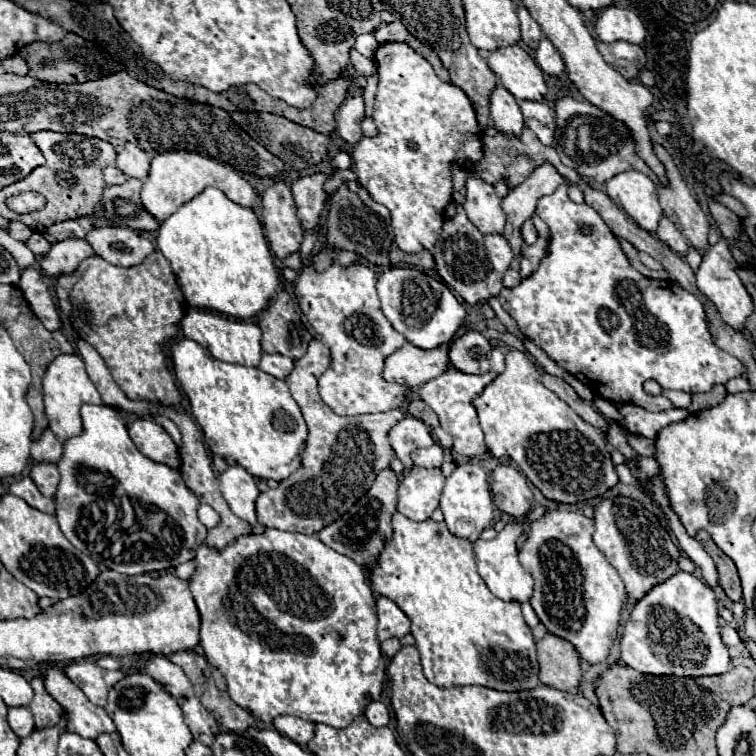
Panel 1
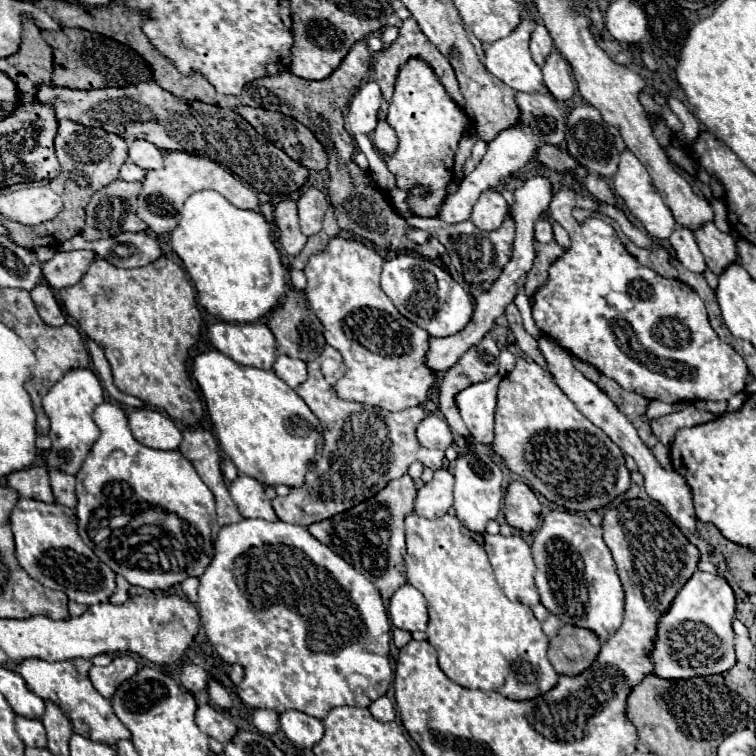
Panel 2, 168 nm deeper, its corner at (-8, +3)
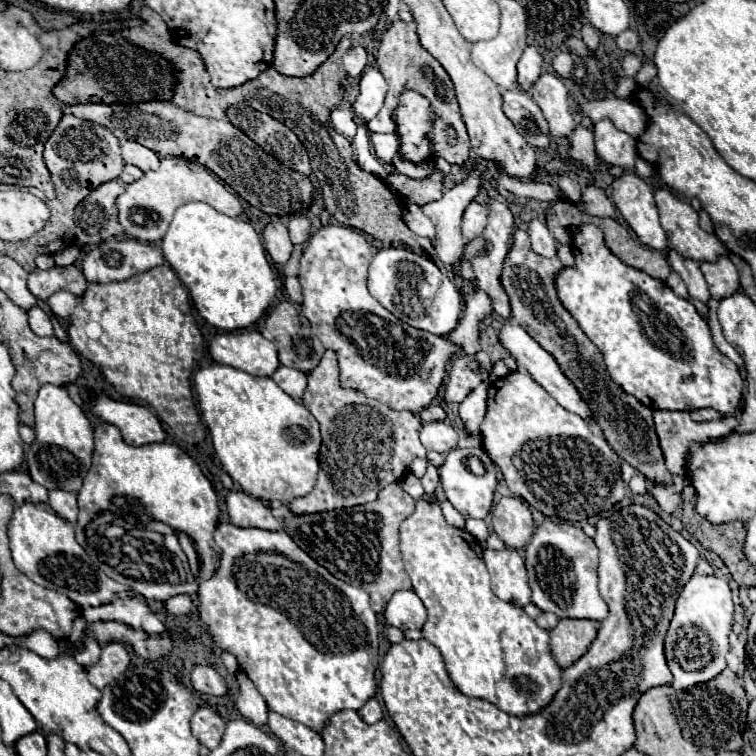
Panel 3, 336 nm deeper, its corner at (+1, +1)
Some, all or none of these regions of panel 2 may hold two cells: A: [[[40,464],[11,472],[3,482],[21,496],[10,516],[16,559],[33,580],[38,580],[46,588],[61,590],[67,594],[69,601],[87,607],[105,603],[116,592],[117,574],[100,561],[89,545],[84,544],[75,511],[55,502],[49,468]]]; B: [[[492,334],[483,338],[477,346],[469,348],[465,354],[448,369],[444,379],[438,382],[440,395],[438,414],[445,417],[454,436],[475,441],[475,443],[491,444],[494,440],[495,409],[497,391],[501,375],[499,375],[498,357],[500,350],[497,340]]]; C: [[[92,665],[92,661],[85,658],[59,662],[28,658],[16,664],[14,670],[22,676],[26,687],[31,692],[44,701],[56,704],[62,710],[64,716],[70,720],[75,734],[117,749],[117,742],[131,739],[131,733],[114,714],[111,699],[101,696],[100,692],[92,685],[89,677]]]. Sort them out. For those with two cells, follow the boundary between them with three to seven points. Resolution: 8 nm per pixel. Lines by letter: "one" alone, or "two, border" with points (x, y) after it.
A: two, border (20, 497), (30, 497), (44, 502), (54, 501)
B: two, border (498, 375), (495, 374), (483, 381), (472, 383), (455, 396), (455, 404), (470, 437)
C: one

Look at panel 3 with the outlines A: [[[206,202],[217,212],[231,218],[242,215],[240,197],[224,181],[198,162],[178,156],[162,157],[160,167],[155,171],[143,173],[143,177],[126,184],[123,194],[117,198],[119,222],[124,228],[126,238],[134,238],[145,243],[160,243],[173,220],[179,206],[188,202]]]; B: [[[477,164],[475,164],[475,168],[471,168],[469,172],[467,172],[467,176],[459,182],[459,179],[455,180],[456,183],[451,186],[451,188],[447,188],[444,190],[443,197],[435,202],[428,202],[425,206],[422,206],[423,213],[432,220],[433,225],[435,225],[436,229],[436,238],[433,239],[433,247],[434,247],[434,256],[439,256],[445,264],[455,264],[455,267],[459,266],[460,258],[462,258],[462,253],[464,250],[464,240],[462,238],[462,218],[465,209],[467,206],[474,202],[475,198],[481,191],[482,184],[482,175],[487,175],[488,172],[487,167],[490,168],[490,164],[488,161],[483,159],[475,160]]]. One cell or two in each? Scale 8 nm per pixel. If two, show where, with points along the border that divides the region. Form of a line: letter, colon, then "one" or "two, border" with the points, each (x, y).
A: one
B: one

